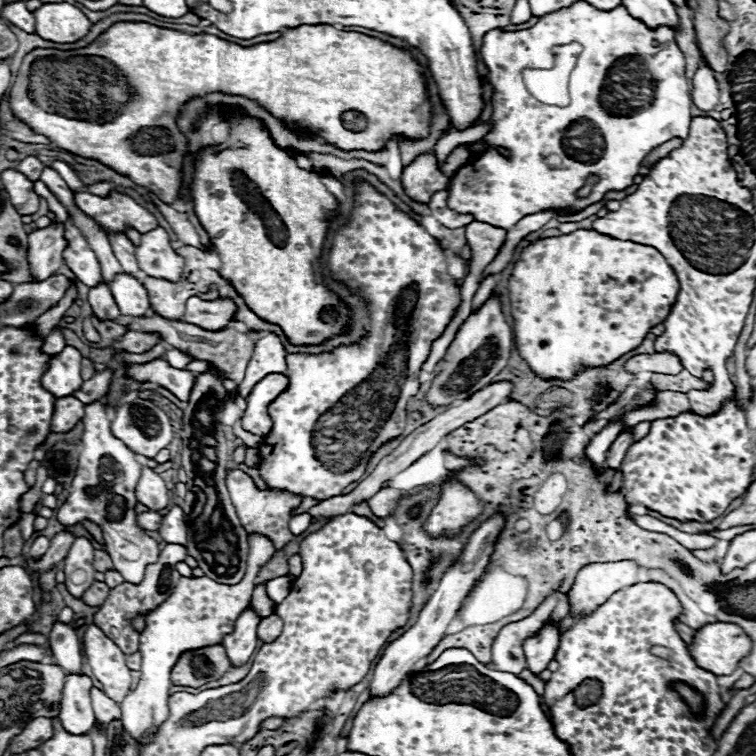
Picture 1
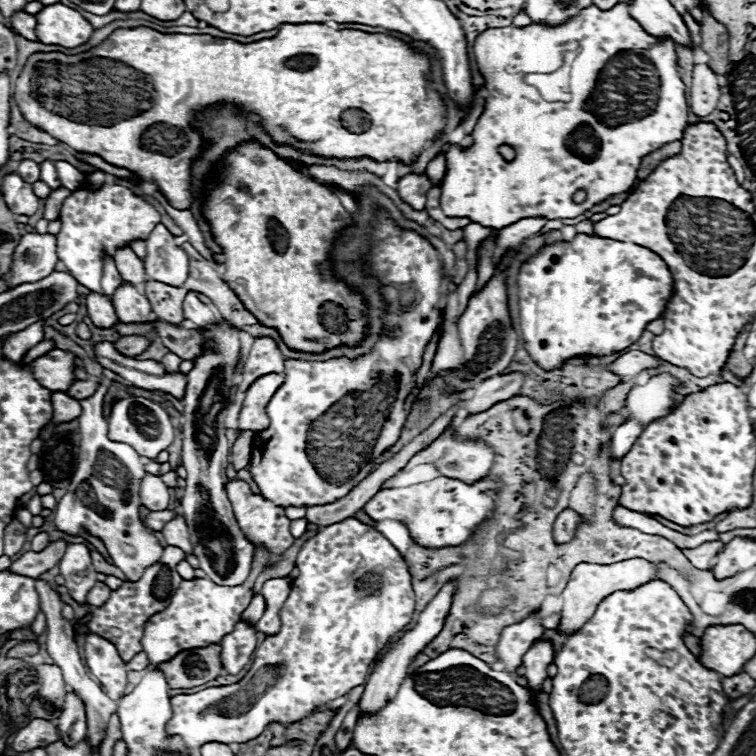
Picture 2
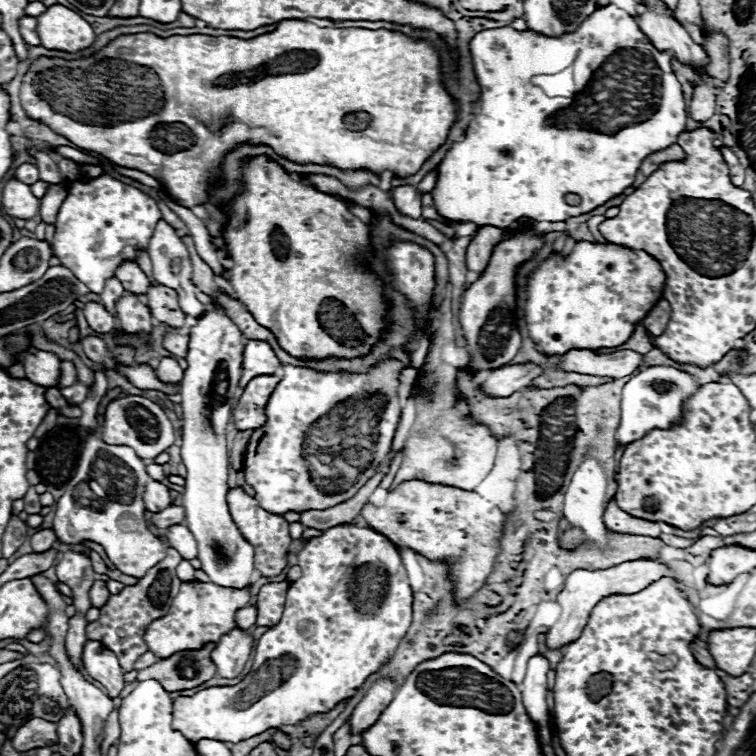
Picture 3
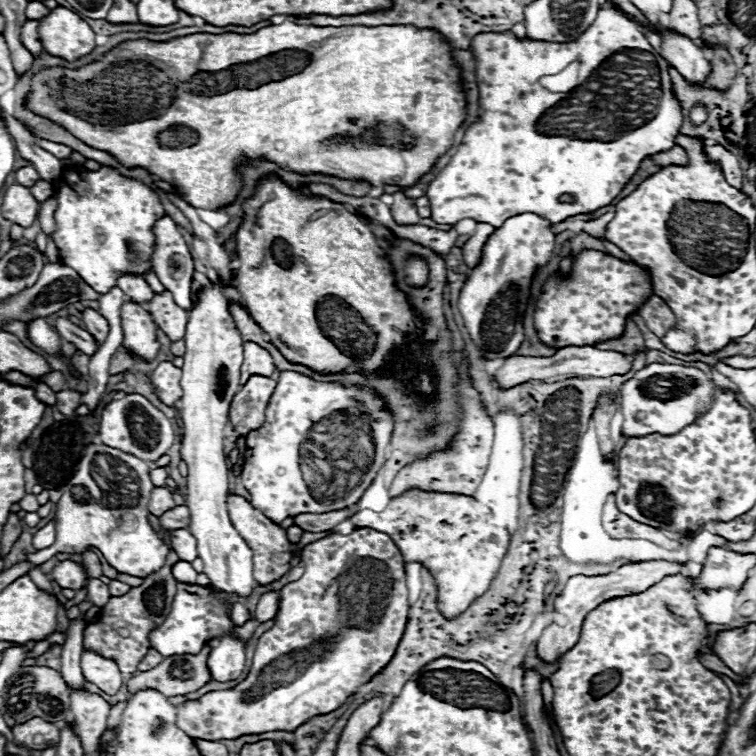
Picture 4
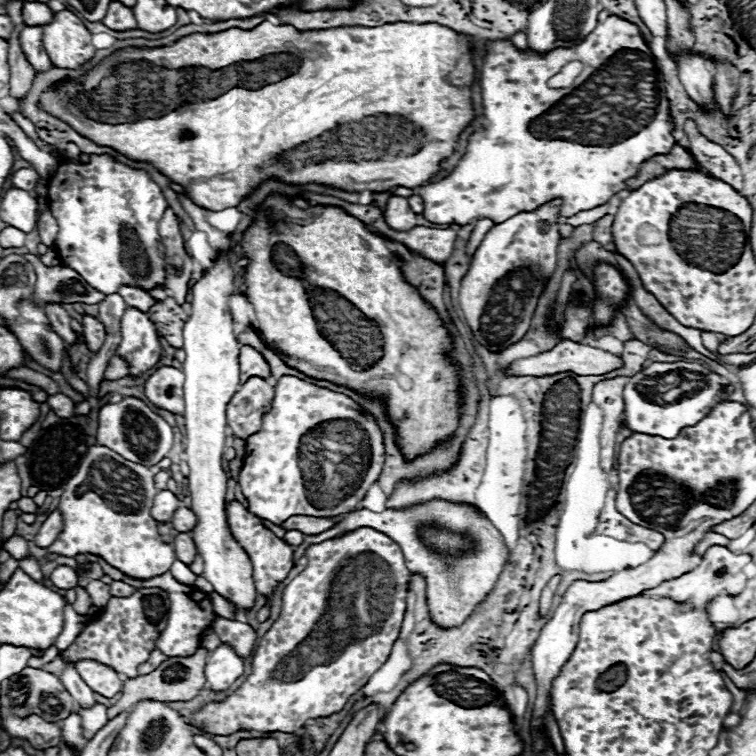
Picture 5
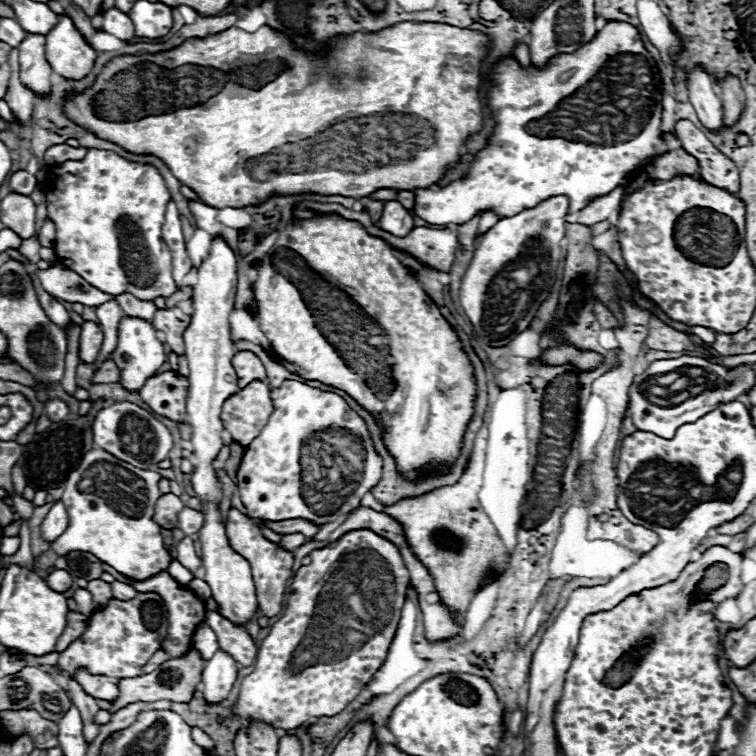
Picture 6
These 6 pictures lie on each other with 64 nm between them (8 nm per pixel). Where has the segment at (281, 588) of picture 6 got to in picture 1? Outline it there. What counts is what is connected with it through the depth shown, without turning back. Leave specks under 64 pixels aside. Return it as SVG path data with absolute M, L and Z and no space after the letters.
M232 470L226 476L226 486L230 492L230 500L238 512L238 520L242 520L242 528L246 528L248 534L262 534L266 536L276 550L284 548L292 540L292 532L288 530L290 522L290 510L300 506L302 498L292 496L286 492L270 492L270 490L256 490L252 478L244 474L242 470Z

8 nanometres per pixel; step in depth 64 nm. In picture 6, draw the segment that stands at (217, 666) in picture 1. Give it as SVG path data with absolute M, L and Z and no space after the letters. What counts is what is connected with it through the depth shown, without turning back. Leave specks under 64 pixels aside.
M194 650L186 658L172 658L172 660L164 662L162 666L158 666L150 674L142 674L142 676L134 676L134 678L120 678L118 680L118 692L120 692L118 694L118 708L126 706L134 700L144 700L144 702L156 702L156 700L188 702L192 698L192 694L196 692L196 686L202 680L202 668L204 668L204 660Z

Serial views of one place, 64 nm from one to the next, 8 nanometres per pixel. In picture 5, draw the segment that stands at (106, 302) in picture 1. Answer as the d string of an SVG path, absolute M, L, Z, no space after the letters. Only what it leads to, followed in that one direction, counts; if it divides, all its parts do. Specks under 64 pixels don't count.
M84 316L82 320L82 326L84 326L84 344L88 348L90 354L98 352L98 348L104 344L104 336L106 336L106 330L104 330L104 324L98 320L98 318L92 318L92 316Z

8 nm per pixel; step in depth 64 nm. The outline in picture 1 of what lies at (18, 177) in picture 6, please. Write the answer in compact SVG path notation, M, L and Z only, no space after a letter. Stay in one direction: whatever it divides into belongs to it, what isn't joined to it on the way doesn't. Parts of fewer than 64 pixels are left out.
M28 156L16 168L18 168L18 172L26 172L26 176L30 176L30 180L36 182L44 170L44 164L36 156Z

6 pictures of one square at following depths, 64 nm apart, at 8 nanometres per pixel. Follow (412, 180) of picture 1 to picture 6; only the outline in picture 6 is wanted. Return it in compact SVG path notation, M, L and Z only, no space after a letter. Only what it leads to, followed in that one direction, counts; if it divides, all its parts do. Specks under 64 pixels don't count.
M390 200L384 204L382 216L378 220L378 228L394 236L408 236L410 230L414 228L414 218L402 204L398 204L396 200Z

